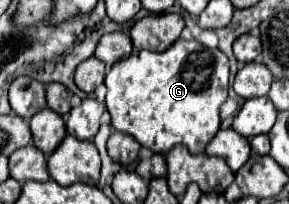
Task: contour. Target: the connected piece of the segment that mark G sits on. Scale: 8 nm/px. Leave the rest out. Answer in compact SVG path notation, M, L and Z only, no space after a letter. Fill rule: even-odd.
M178 39L162 53L138 51L120 63L114 63L104 79L104 85L108 87L106 109L112 115L112 127L132 135L140 145L154 153L168 153L178 143L186 145L192 155L204 153L206 145L220 129L220 107L228 97L228 77L228 57L220 49L202 47L194 39Z

